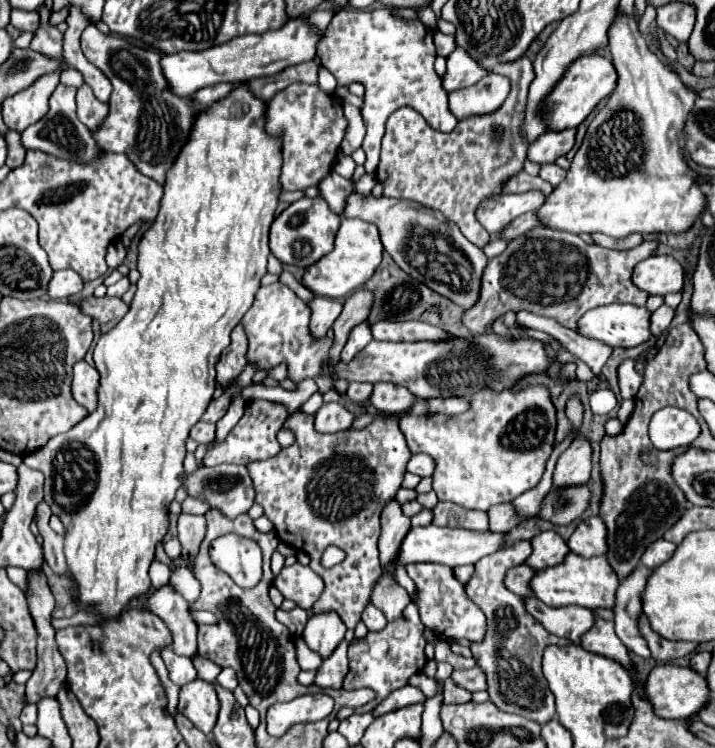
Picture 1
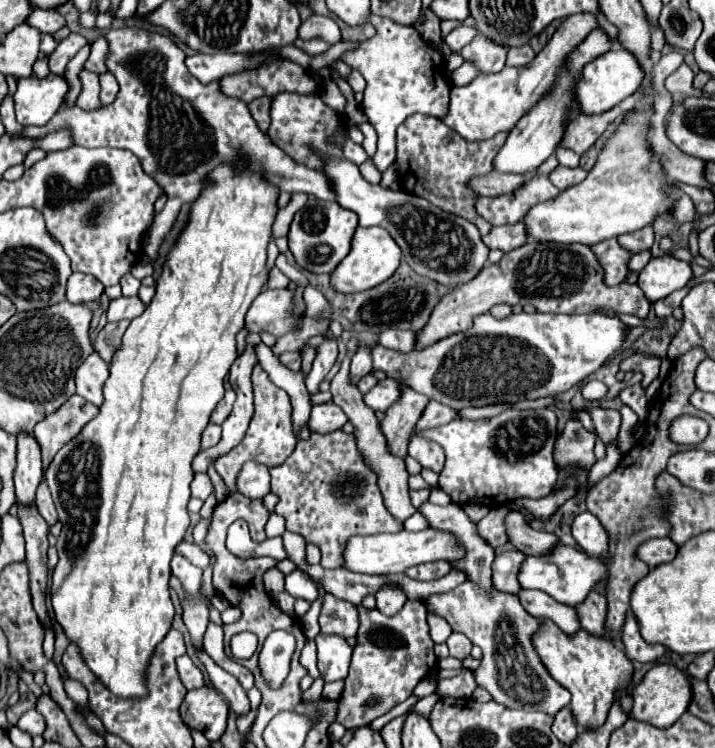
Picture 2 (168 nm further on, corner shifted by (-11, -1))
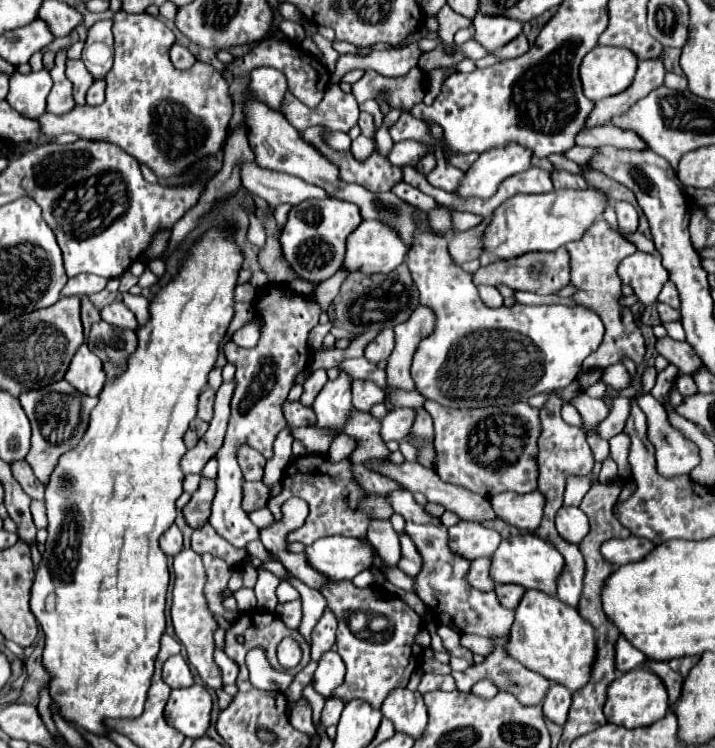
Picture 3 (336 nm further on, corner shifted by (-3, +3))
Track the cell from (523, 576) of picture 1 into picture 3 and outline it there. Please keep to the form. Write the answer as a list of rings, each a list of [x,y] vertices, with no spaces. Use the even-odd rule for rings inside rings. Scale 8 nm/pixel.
[[[477,558],[471,562],[471,572],[467,576],[473,588],[481,588],[489,592],[495,588],[495,580],[491,578],[491,558]]]

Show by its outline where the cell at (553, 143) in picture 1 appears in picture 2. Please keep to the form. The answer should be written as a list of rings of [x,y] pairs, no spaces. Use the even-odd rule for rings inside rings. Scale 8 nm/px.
[[[637,90],[635,94],[631,94],[627,100],[619,102],[615,108],[607,110],[607,112],[601,112],[599,116],[587,116],[587,114],[579,114],[575,120],[569,122],[567,130],[565,130],[565,136],[561,140],[561,144],[565,148],[571,148],[575,150],[579,156],[583,152],[587,152],[595,140],[609,128],[609,124],[613,124],[619,116],[623,116],[625,112],[633,110],[635,104],[641,100],[643,92]]]

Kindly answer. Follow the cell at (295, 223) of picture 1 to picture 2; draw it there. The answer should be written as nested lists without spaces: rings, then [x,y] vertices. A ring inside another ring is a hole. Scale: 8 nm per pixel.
[[[311,198],[307,204],[295,214],[289,230],[289,250],[295,256],[295,262],[313,272],[313,274],[331,274],[337,264],[349,254],[351,238],[357,230],[357,216],[355,212],[341,208],[337,202],[331,200],[317,200]]]

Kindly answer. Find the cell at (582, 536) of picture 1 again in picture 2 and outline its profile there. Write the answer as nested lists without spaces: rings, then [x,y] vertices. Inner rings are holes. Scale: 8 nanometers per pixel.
[[[581,512],[575,516],[571,534],[589,556],[603,556],[607,552],[607,532],[591,512]]]

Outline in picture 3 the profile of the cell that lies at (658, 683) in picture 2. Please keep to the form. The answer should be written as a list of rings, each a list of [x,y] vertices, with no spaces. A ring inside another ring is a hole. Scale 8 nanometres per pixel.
[[[639,668],[639,670],[629,670],[625,674],[619,674],[617,680],[611,682],[603,712],[605,712],[605,718],[613,724],[619,724],[625,728],[639,728],[661,720],[667,708],[669,708],[669,698],[667,698],[663,680],[659,680],[655,672]]]

